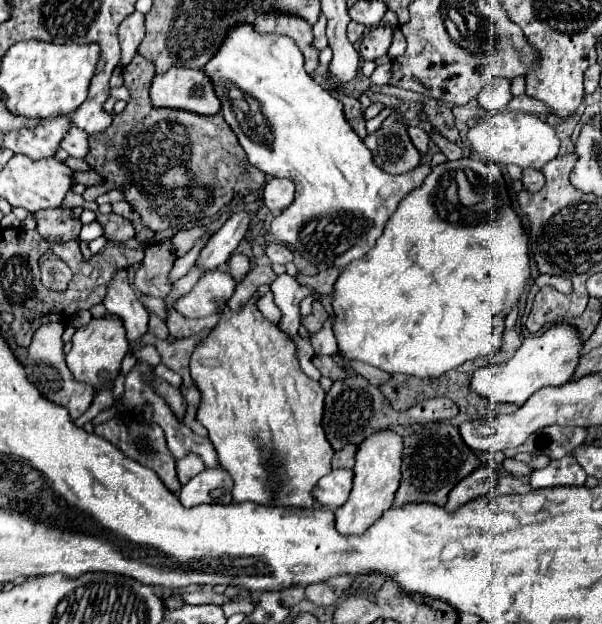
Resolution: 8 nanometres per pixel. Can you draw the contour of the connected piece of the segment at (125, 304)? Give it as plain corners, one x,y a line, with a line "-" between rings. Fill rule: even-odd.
125,270
115,274
113,282
109,284
103,306
107,308
107,312
117,314
125,322
129,342
139,342
141,336
147,334
149,314
139,300
135,302
135,292
127,282
127,272

